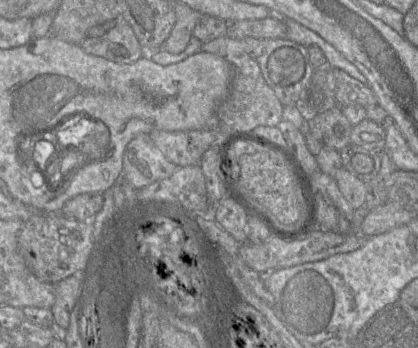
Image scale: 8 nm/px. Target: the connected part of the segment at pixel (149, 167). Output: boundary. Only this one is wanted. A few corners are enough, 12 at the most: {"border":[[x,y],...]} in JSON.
{"border":[[148,133],[123,153],[123,177],[137,190],[176,167]]}

